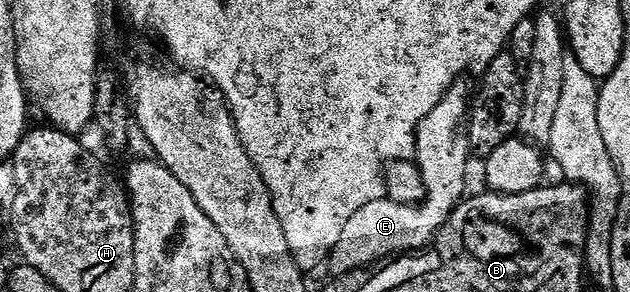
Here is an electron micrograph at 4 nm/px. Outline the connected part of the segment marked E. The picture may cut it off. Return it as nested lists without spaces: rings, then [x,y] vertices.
[[[457,82],[443,95],[441,102],[433,108],[430,114],[419,123],[419,129],[415,135],[415,155],[427,187],[426,200],[419,204],[402,204],[384,198],[377,202],[369,202],[369,206],[361,206],[361,210],[357,210],[357,214],[353,214],[353,218],[349,218],[349,222],[345,225],[345,230],[341,234],[341,239],[337,241],[337,246],[333,246],[331,251],[329,265],[331,264],[335,274],[357,272],[366,269],[368,267],[366,264],[371,264],[374,260],[383,262],[396,254],[411,254],[430,245],[431,241],[435,239],[435,235],[443,229],[445,222],[468,191],[466,188],[469,136],[465,131],[468,120],[469,96],[467,100],[467,88],[463,85],[463,82]]]

